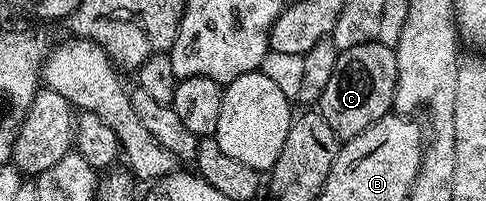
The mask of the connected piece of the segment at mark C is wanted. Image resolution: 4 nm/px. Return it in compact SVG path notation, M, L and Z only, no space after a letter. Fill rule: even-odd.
M376 39L360 41L358 45L338 52L331 79L319 98L319 112L338 138L354 137L367 131L367 127L379 119L390 116L396 86L396 52Z

